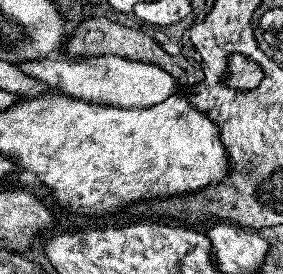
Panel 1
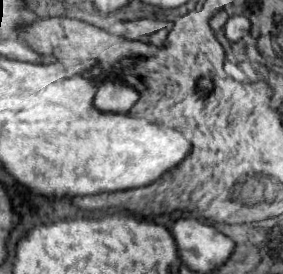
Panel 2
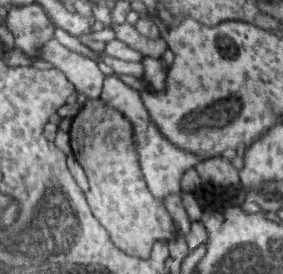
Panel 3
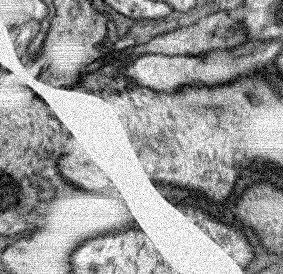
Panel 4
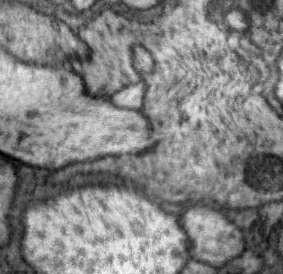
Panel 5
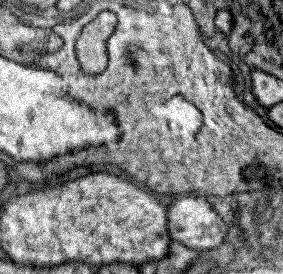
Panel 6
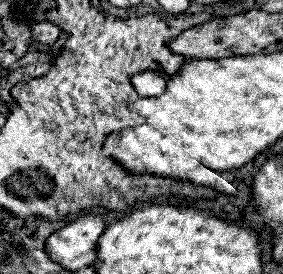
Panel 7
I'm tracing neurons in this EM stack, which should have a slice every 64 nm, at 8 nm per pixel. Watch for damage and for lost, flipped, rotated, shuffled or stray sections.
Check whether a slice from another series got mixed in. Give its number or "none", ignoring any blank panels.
3

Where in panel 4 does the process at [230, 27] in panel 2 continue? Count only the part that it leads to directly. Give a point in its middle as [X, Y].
[34, 7]

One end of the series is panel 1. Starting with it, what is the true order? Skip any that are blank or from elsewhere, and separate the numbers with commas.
1, 4, 2, 7, 5, 6

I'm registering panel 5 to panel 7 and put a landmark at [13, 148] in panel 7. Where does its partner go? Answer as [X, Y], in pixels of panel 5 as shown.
[282, 133]

